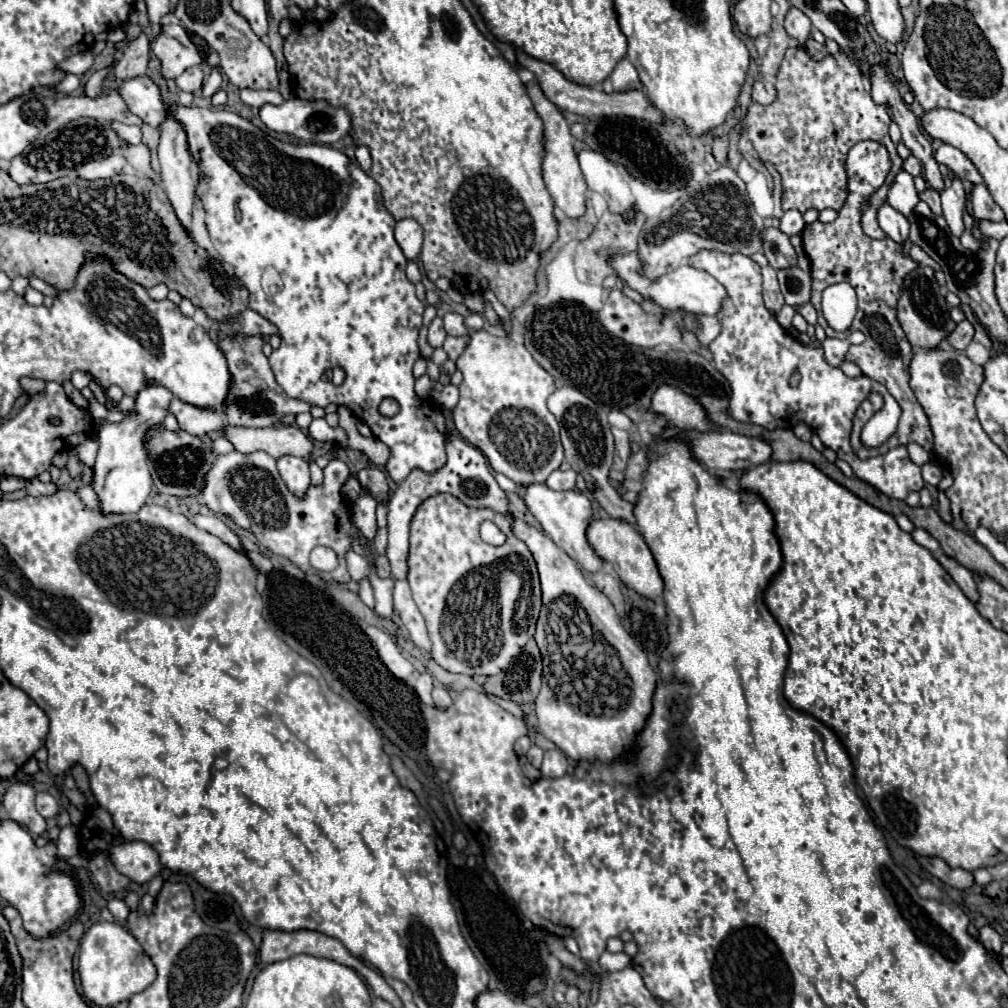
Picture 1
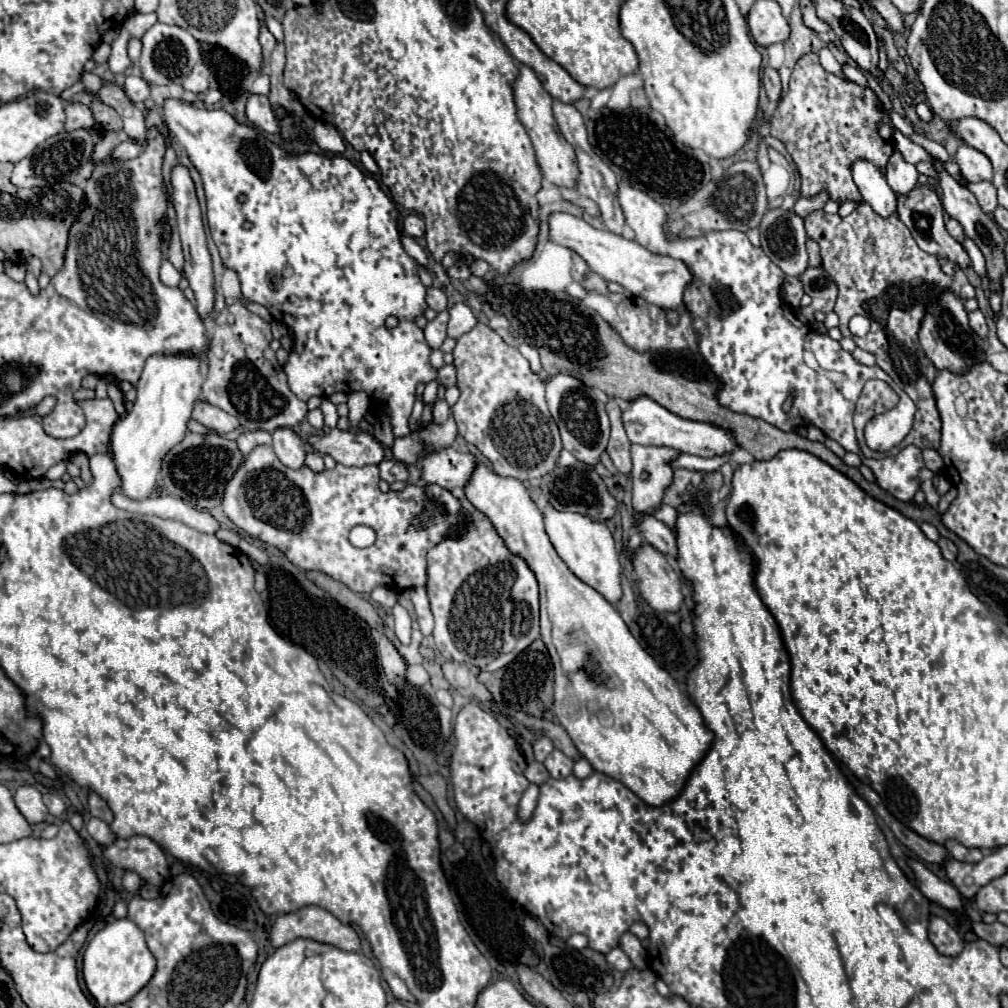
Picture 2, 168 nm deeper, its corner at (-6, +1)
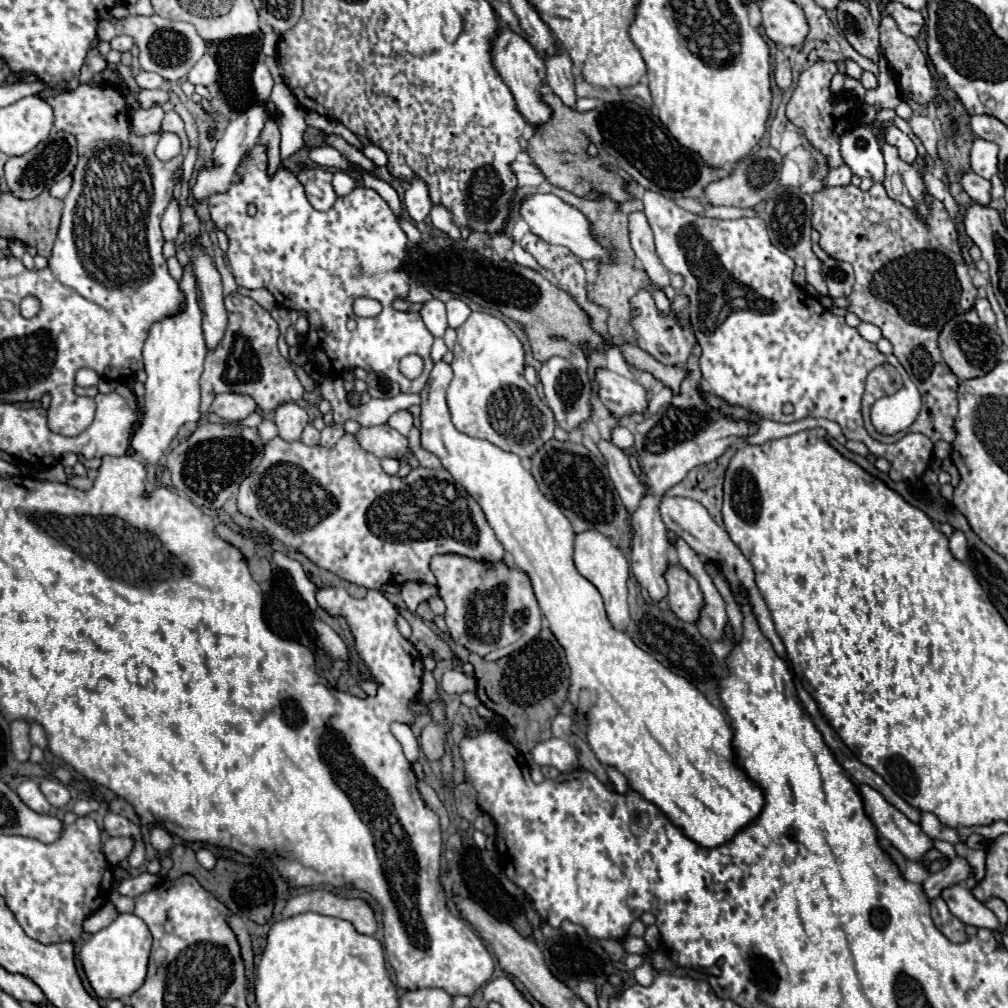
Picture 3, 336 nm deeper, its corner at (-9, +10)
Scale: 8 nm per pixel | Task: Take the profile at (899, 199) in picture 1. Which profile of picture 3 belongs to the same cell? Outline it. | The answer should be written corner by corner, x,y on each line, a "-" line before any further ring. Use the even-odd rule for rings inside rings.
894,124
886,128
886,132
884,132
884,140
886,140
890,146
894,146
894,148
898,150
900,158
902,158
906,164
914,164
914,162
916,162
918,154
916,154
916,146
914,146
914,142
912,142
904,132
900,132

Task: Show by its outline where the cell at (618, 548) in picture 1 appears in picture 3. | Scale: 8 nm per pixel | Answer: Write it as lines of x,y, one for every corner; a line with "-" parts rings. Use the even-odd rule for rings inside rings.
668,564
664,572
668,584
670,610
684,622
696,622
696,614
702,606
702,594
698,582
680,564

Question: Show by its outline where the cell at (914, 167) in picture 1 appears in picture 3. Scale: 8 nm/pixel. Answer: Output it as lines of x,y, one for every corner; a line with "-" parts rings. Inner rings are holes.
962,172
960,186
966,190
968,196
972,196
972,200
980,204
990,204
990,182
986,178
980,178
974,172

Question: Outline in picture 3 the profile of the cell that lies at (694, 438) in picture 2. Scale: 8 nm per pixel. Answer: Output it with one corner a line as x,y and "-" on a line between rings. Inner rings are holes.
598,370
596,380
600,384
600,400
616,416
644,414
648,408
648,396
642,384
618,376
610,370

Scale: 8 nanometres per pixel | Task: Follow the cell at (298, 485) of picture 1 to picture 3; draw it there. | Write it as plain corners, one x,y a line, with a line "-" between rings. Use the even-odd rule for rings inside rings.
290,402
290,404
282,404
276,408
276,416
274,422
278,426
280,438
286,442
296,442
302,436
302,430
308,424
308,414
302,406

